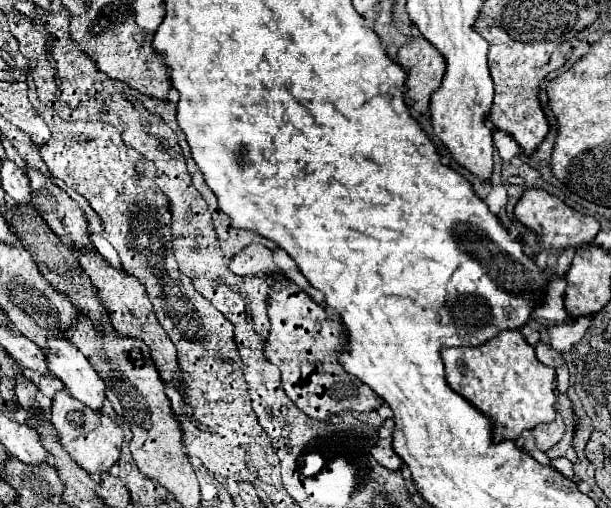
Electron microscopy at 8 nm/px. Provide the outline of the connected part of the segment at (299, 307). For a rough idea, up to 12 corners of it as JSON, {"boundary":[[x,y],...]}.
{"boundary":[[292,281],[270,293],[266,359],[308,417],[376,411],[346,373],[346,325]]}

